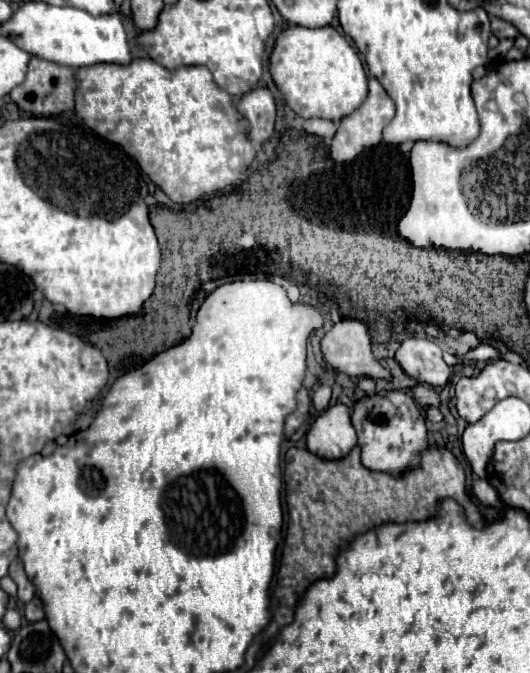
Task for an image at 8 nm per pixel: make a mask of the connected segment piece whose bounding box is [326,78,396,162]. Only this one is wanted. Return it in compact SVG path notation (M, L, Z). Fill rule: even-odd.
M370 78L368 80L368 96L362 102L362 106L336 122L336 134L326 144L328 158L332 162L348 162L348 160L356 158L362 150L376 146L382 138L384 126L394 118L394 112L396 112L396 108L394 108L392 98L388 98L386 90L380 86L380 82L376 82L376 78Z

